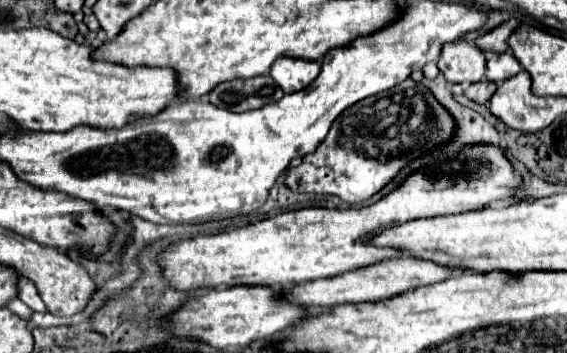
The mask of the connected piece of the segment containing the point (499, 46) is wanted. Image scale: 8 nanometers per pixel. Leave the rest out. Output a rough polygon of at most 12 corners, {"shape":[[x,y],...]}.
{"shape":[[510,19],[476,39],[484,53],[506,53],[508,37],[520,25]]}

